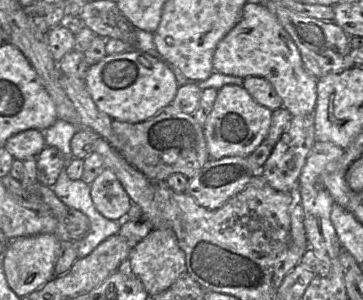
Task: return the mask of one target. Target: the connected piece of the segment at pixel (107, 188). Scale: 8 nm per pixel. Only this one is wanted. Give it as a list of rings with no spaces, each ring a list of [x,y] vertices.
[[[104,168],[90,188],[92,201],[104,217],[119,220],[127,215],[132,200],[112,170]]]

